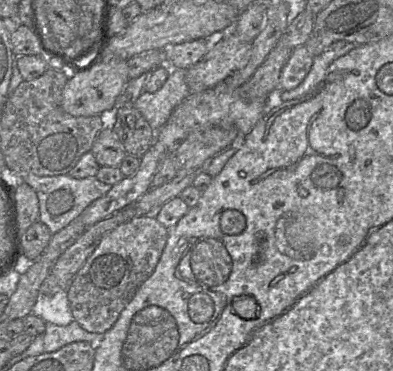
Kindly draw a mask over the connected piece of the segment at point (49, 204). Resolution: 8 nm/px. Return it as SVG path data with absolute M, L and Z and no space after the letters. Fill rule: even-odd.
M25 174L20 177L20 181L27 183L35 190L39 200L39 221L49 228L52 235L68 226L89 204L104 196L111 188L95 176L76 179L69 174L57 176Z

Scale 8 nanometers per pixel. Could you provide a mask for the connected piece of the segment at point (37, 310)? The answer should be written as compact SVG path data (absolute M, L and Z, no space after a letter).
M58 291L53 295L39 294L32 309L32 314L46 323L67 326L74 321L69 305L67 291Z

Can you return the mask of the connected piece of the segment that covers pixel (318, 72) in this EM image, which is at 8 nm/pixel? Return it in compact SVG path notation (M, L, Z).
M347 42L345 46L340 49L326 49L318 56L315 56L312 67L305 79L296 88L288 91L282 91L280 99L288 101L304 96L312 91L324 79L328 67L334 60L345 55L358 46L361 45Z

